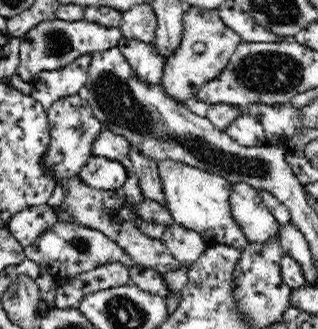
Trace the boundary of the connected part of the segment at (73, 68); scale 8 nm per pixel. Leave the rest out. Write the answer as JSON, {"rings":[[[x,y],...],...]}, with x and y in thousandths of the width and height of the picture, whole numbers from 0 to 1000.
{"rings":[[[255,167],[167,216],[123,216],[94,240],[94,292],[154,331],[189,301],[236,289],[277,249],[283,167]]]}

